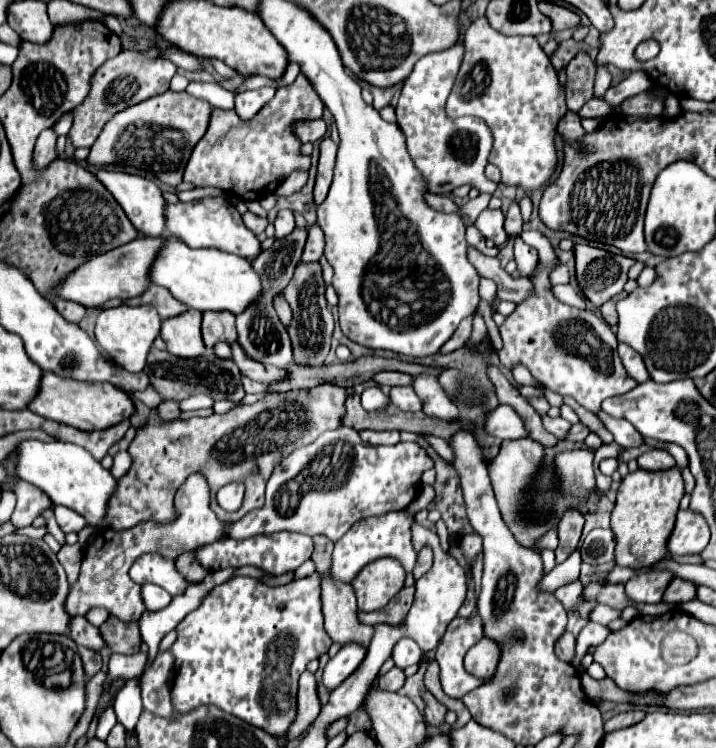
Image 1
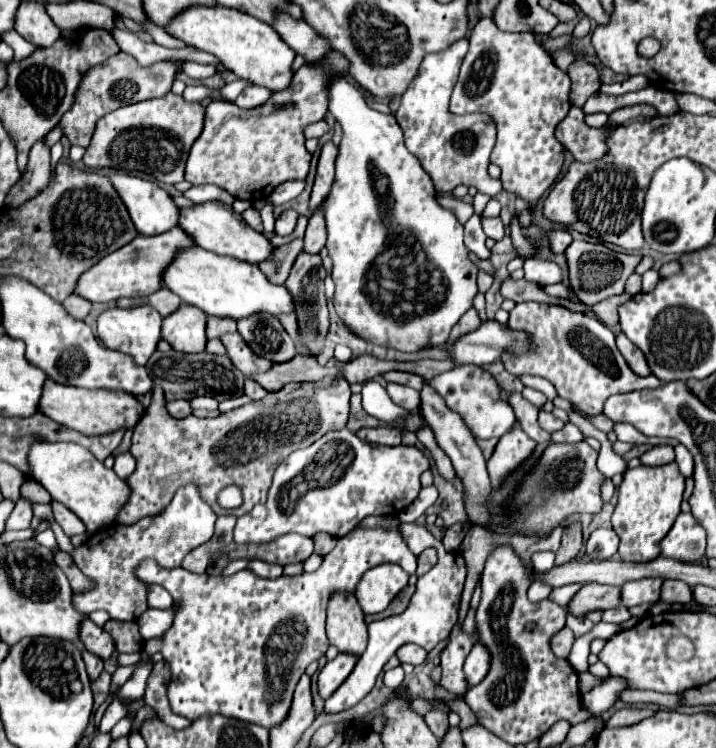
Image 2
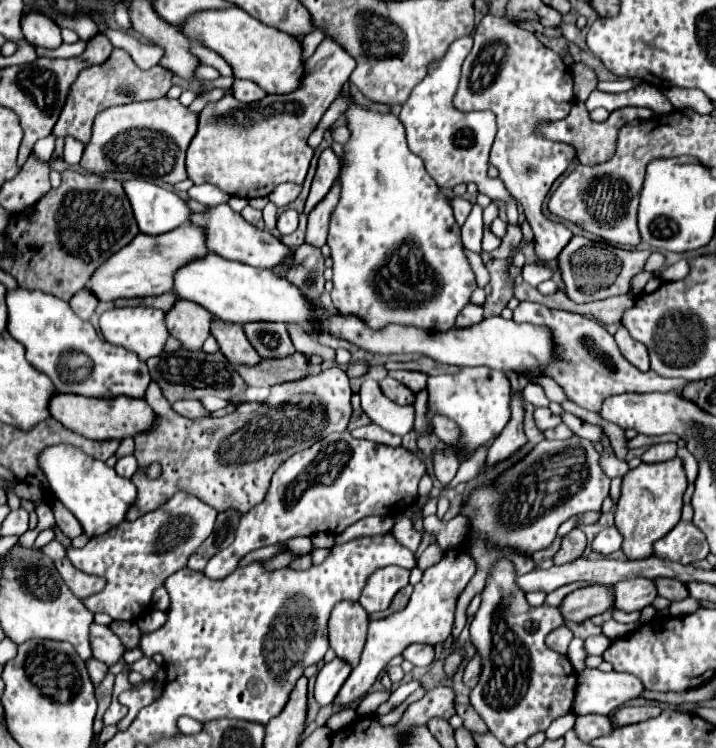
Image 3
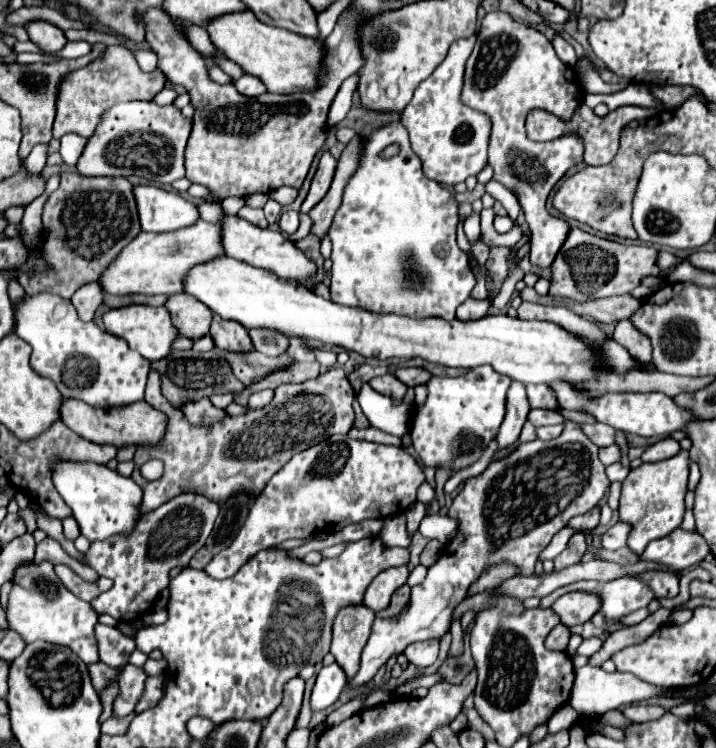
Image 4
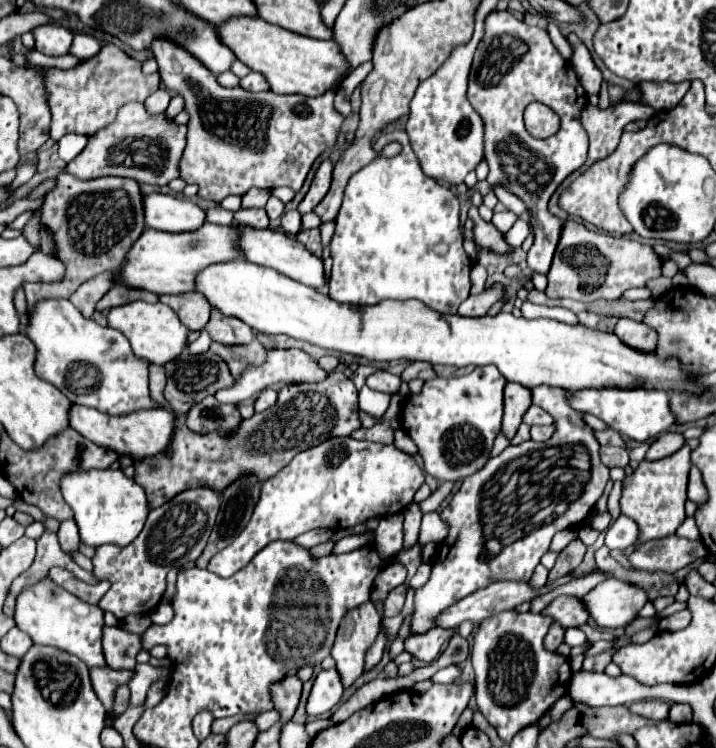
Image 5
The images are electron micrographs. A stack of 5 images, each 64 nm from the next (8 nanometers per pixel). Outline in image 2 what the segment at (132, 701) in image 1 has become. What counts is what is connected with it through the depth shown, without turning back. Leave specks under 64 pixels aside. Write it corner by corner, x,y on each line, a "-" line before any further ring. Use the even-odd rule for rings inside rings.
148,608
144,612
144,616
140,616
140,620
138,620
140,634
144,636
144,640
162,636
162,632
166,632
170,624
172,624
172,608
170,610
-
148,662
146,666
140,666
140,668
132,674
132,678
120,688
120,702
122,702
122,704
126,704
128,700
138,700
138,698
144,696
150,668
152,668
152,662

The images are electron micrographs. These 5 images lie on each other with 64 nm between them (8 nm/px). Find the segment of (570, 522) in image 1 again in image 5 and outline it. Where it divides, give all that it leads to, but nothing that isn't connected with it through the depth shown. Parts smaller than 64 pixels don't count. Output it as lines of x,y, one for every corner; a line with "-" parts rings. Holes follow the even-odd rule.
580,538
572,540
572,542
564,548
564,552
560,554
556,566
550,570
550,574
548,574
548,584
554,584
558,578
566,576
568,572
572,574
572,572
580,566
584,554
586,554
586,546
582,544
582,540
580,540

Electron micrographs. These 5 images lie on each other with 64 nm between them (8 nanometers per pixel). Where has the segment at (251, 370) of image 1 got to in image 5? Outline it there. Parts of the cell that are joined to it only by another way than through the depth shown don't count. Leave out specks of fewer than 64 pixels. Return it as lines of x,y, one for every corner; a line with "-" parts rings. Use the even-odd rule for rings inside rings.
212,308
212,316
204,328
212,340
222,344
248,344
254,338
254,330
240,322
240,318
224,316
220,310

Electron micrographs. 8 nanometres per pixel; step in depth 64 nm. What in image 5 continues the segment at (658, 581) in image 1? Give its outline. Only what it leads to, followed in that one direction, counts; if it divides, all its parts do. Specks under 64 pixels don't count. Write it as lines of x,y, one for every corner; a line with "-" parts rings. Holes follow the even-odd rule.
606,576
594,590
580,598
590,618
600,628
624,630
638,618
638,612
646,604
644,590
620,582
614,576

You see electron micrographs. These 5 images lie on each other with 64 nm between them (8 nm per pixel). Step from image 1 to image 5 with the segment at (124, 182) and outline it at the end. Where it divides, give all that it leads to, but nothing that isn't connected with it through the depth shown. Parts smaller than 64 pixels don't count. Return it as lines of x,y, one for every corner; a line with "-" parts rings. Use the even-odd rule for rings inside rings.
170,194
144,196
144,214
146,226
162,232
192,232
206,222
206,212
198,204

